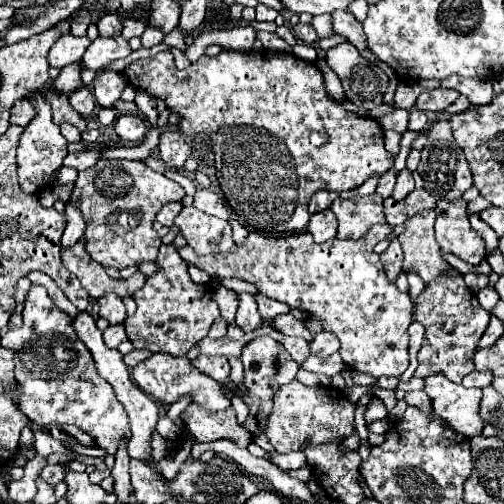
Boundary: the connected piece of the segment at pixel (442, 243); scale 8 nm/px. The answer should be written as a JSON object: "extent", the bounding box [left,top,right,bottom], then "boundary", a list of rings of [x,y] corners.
{"extent":[435,199,485,265],"boundary":[[[441,199],[435,207],[435,239],[441,249],[459,255],[471,265],[479,265],[485,255],[485,241],[471,229],[465,199]]]}

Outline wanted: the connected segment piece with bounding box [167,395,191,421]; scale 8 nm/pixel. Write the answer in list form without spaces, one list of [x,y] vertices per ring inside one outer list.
[[[185,395],[185,397],[179,397],[179,399],[177,399],[177,401],[171,405],[171,409],[169,409],[167,417],[171,417],[173,421],[177,421],[177,419],[181,417],[183,409],[185,409],[189,403],[191,403],[191,397],[189,397],[189,395]]]

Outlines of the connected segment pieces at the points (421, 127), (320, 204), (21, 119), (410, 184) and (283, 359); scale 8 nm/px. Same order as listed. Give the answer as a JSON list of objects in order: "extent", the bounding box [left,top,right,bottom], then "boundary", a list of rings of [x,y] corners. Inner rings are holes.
[{"extent":[407,107,429,131],"boundary":[[[415,107],[409,111],[409,127],[407,127],[407,131],[425,131],[427,129],[427,125],[429,125],[429,119],[427,119],[427,115],[425,113],[421,113],[421,111],[417,111]]]},{"extent":[309,191,339,213],"boundary":[[[319,191],[317,195],[313,195],[311,203],[309,203],[309,213],[319,213],[319,211],[325,211],[335,199],[339,199],[339,193],[333,193],[333,191]]]},{"extent":[11,97,37,127],"boundary":[[[27,97],[27,99],[21,99],[21,101],[17,101],[13,105],[13,109],[11,109],[11,123],[27,127],[29,119],[33,119],[35,115],[37,115],[37,109],[35,109],[33,101]]]},{"extent":[393,169,415,201],"boundary":[[[403,169],[397,175],[397,185],[395,185],[395,191],[393,191],[393,199],[395,201],[403,201],[413,189],[415,189],[415,181],[413,181],[411,171],[409,169]]]},{"extent":[241,337,299,435],"boundary":[[[257,337],[251,343],[245,345],[243,353],[241,353],[241,361],[243,361],[243,385],[247,389],[247,395],[243,395],[243,401],[249,407],[249,417],[243,423],[243,427],[255,435],[255,433],[265,433],[265,425],[267,425],[267,417],[273,411],[273,395],[275,391],[285,385],[291,383],[297,375],[299,365],[291,359],[291,355],[281,347],[281,343],[277,343],[275,339],[269,337]]]}]

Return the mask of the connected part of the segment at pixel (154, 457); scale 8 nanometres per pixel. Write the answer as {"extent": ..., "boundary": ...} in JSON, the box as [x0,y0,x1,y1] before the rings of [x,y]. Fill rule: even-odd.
{"extent":[151,429,167,463],"boundary":[[[157,429],[153,431],[151,435],[151,461],[153,463],[159,463],[161,459],[167,457],[167,445],[165,445],[165,439],[157,433]]]}

